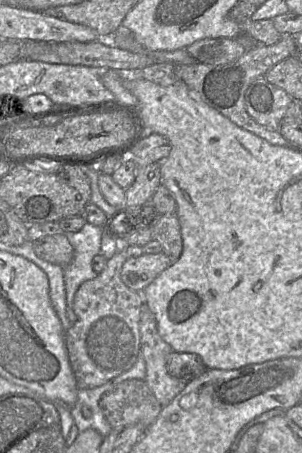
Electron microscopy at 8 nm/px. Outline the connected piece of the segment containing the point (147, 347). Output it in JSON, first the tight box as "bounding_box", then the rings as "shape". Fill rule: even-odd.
{"bounding_box":[139,302,189,407],"shape":[[[145,302],[141,306],[139,330],[140,351],[146,364],[145,382],[165,407],[182,392],[189,381],[177,379],[167,372],[166,359],[173,349],[159,335],[155,316]]]}

